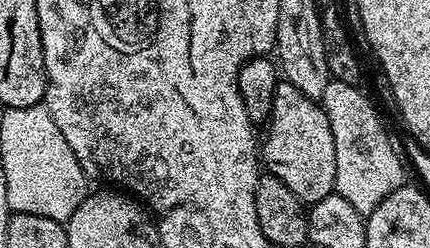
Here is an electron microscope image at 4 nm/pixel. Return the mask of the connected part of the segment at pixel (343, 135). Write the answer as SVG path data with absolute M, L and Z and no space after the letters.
M331 78L320 100L332 125L332 137L336 141L336 194L344 197L356 213L369 217L396 189L407 186L407 164L396 143L390 140L374 103L362 92L361 86Z

